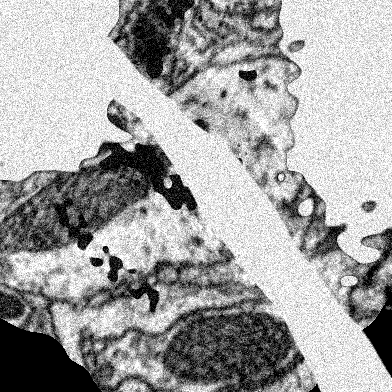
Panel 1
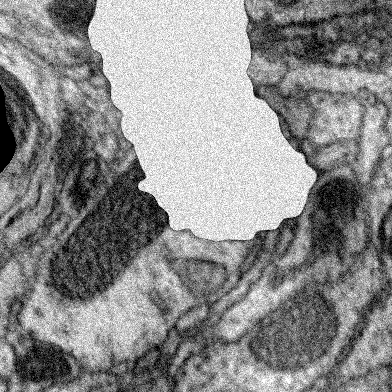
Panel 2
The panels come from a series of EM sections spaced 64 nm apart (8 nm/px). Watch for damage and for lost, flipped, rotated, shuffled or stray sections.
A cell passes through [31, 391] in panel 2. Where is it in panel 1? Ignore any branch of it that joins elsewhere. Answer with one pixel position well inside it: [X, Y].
[4, 308]

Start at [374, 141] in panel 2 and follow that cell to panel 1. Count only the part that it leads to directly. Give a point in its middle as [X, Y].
[213, 348]

